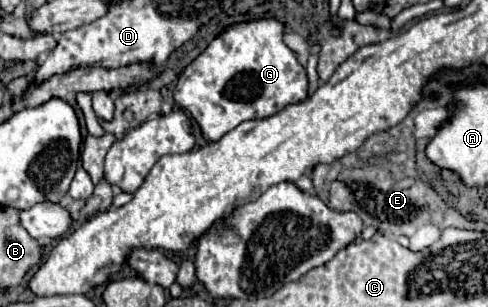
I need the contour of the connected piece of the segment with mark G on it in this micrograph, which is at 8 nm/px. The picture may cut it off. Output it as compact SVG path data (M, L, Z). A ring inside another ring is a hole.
M253 19L241 21L225 27L205 51L201 51L179 75L173 89L173 97L181 109L185 109L201 127L207 141L219 141L225 133L235 129L247 119L263 119L275 111L287 107L287 103L297 103L307 97L307 73L297 61L295 53L283 41L285 25L277 19Z

